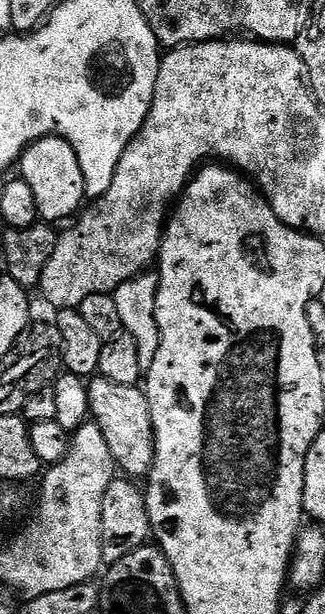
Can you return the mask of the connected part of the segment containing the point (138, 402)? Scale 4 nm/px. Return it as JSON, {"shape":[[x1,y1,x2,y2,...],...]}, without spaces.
{"shape":[[96,376,88,382,91,421,102,428,110,456,114,456,117,467,129,479,140,480,152,466,154,442,152,440,152,417,147,393,140,386,114,384,114,380]]}

